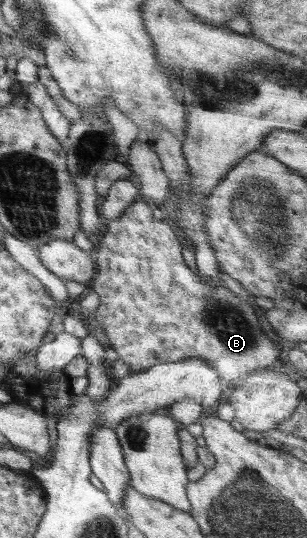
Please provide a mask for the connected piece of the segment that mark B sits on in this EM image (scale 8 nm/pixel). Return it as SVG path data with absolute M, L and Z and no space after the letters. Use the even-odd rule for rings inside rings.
M134 201L125 210L119 219L111 220L107 224L105 234L96 243L95 246L95 260L97 262L97 269L99 270L93 280L91 280L91 291L96 292L100 296L100 304L90 313L97 322L101 323L104 327L105 335L107 339L111 341L113 351L118 355L118 360L125 362L132 372L141 372L148 370L151 367L157 366L157 364L165 364L171 362L177 362L179 360L187 360L190 358L199 358L203 362L207 362L207 366L211 366L221 380L224 383L229 381L237 382L237 380L250 375L255 371L261 371L266 368L274 367L279 364L280 358L284 355L285 347L277 342L269 340L261 325L259 325L259 319L255 314L256 308L253 307L251 301L241 301L239 297L232 291L222 285L222 281L213 283L211 280L205 280L200 274L193 273L187 266L181 255L182 245L177 239L177 236L173 233L171 226L163 221L163 219L155 219L152 213L152 207L149 204L142 201ZM175 270L181 270L181 276L175 276Z

